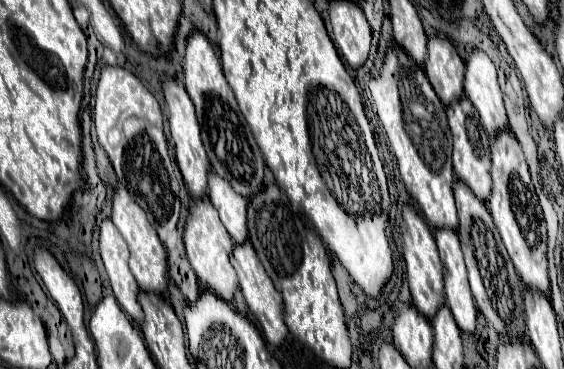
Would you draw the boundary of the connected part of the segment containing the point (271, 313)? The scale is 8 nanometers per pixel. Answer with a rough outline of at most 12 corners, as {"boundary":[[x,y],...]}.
{"boundary":[[252,243],[236,245],[230,261],[242,295],[268,343],[288,329],[282,295]]}

